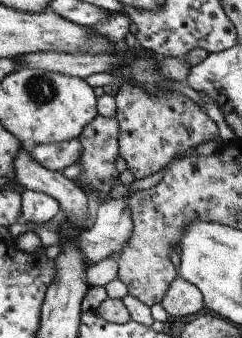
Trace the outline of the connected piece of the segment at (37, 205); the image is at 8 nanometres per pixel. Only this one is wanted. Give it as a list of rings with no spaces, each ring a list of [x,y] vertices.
[[[25,190],[21,193],[21,216],[20,221],[47,224],[60,214],[59,203],[45,193]]]

